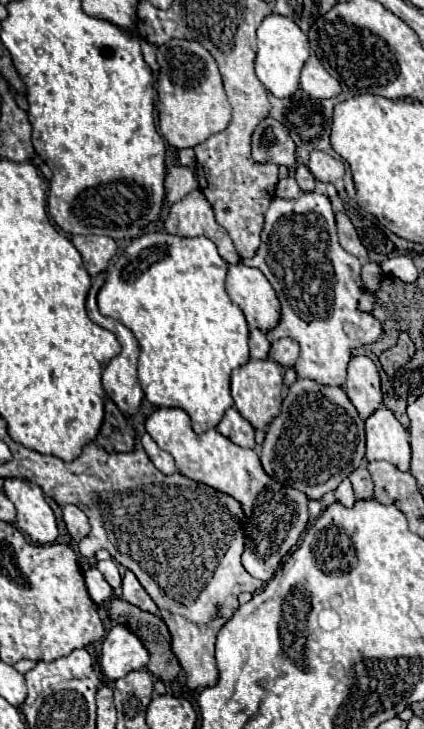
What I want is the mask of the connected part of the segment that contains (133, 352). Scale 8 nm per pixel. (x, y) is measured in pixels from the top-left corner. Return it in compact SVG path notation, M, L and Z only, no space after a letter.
M106 271L100 273L100 275L92 281L92 289L90 289L88 297L86 297L86 311L88 311L88 317L90 317L96 325L112 331L112 333L118 337L118 341L120 341L120 345L122 345L122 353L116 355L116 357L108 363L108 367L106 367L104 373L102 373L102 383L104 383L104 391L106 391L106 393L110 395L110 399L118 405L118 409L120 409L124 415L134 415L134 413L138 411L138 407L140 407L142 397L144 397L142 387L140 387L140 383L138 383L138 375L136 375L136 363L138 363L138 351L140 351L140 349L138 349L136 337L132 335L132 331L130 331L128 327L124 327L124 325L122 325L120 321L116 321L116 319L104 317L104 315L98 311L96 295L98 295L98 291L100 291L100 287L104 285L104 281L106 281Z

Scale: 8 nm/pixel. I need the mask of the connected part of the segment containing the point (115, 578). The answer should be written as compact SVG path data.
M102 560L101 561L101 569L100 573L104 575L104 579L114 587L114 589L118 589L120 587L120 573L118 573L118 565L116 565L116 561L110 560Z

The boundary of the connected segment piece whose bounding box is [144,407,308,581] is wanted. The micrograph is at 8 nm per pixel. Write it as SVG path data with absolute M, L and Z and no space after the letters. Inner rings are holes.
M154 409L146 417L144 425L152 439L176 459L176 467L184 477L206 483L222 493L236 497L242 503L250 529L250 533L246 533L242 565L252 577L260 581L270 581L282 559L288 555L288 551L294 549L294 545L300 539L300 533L306 529L308 497L304 497L304 493L300 493L298 489L284 489L282 485L272 481L264 473L254 449L242 449L234 445L216 429L196 435L192 431L190 417L184 409Z

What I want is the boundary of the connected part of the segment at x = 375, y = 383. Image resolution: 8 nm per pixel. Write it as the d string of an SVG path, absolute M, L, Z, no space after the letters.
M360 355L350 359L344 391L364 419L370 417L382 405L380 375L378 367L370 357Z

